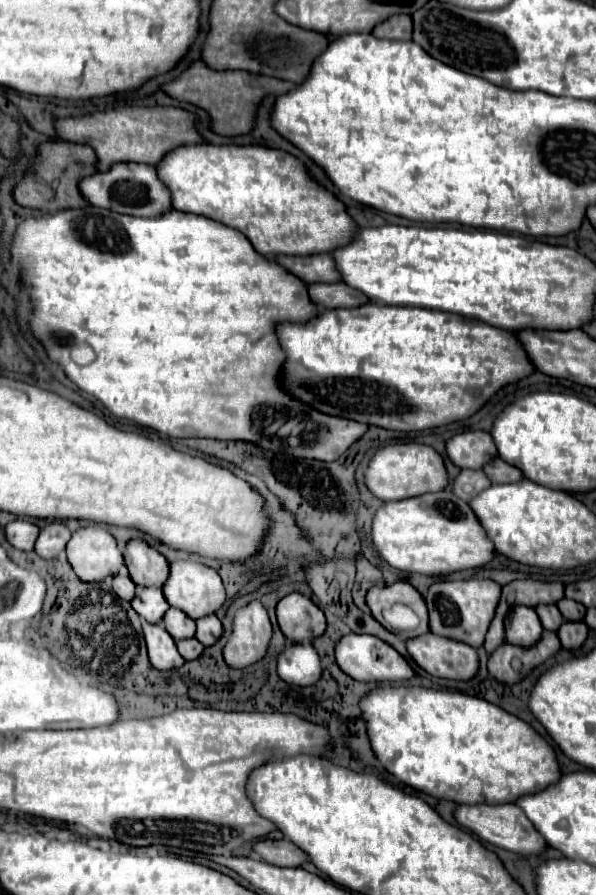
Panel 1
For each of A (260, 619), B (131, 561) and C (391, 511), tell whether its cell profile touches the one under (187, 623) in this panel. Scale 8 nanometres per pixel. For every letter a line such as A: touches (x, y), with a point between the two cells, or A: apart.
A: apart
B: apart
C: apart

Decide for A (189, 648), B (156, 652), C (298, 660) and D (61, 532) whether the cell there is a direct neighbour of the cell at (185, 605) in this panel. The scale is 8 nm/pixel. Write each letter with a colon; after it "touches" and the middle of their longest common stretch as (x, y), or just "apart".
A: apart
B: apart
C: apart
D: apart

